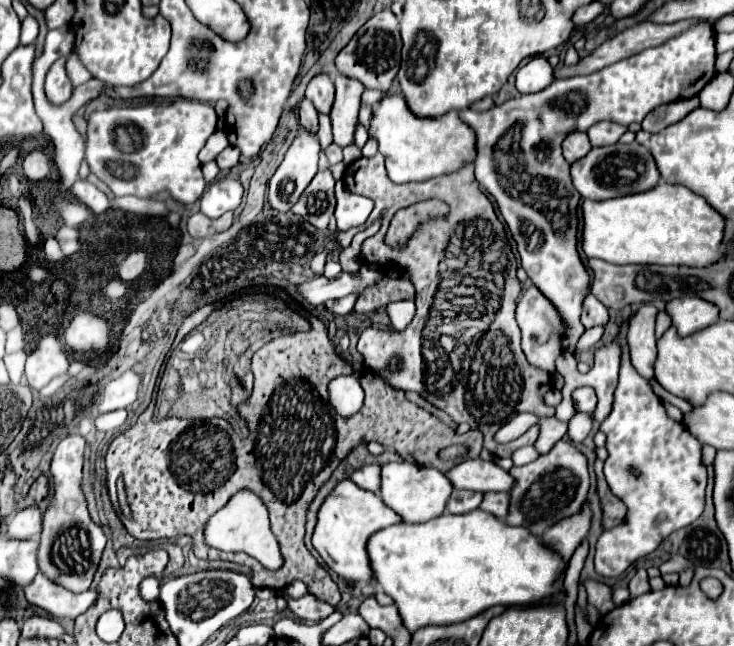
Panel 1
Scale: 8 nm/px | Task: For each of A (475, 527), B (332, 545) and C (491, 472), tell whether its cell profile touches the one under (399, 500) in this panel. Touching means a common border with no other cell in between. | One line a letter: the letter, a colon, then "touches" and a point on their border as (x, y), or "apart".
A: touches (426, 521)
B: touches (390, 508)
C: touches (450, 481)

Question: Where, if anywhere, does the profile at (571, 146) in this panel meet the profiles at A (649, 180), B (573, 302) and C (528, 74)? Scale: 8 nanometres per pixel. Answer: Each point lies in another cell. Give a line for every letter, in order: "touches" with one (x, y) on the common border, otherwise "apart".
A: touches (582, 157)
B: touches (563, 142)
C: apart

